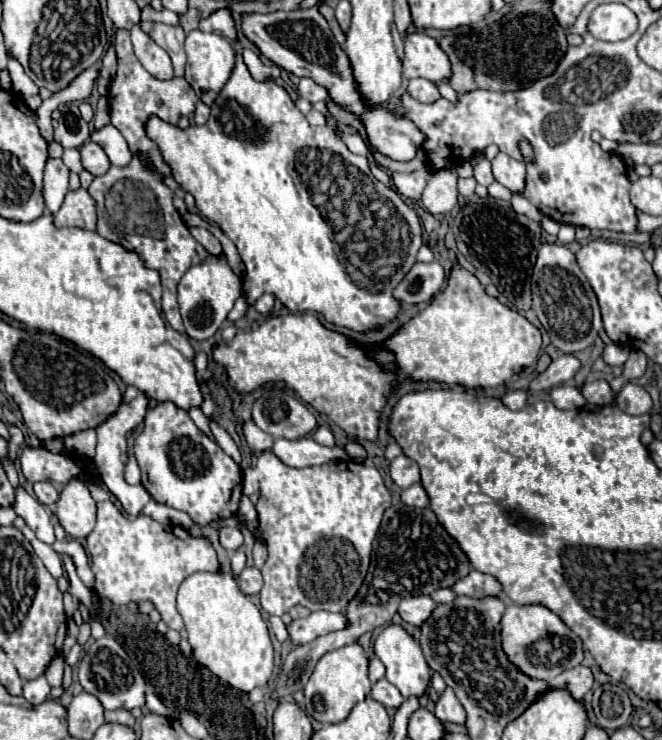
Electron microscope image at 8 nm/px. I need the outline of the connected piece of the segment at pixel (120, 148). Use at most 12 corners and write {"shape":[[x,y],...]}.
{"shape":[[113,125],[93,131],[111,163],[125,167],[133,159],[127,141]]}

